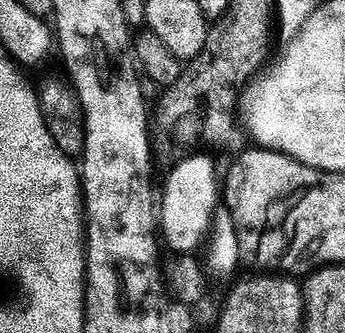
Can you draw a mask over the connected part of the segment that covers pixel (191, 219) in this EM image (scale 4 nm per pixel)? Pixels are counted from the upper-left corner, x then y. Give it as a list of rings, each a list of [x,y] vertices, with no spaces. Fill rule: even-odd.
[[[192,155],[172,167],[164,183],[164,196],[158,199],[158,227],[162,239],[176,251],[190,251],[209,230],[218,207],[218,171],[208,155]],[[213,210],[213,211],[212,211]]]

